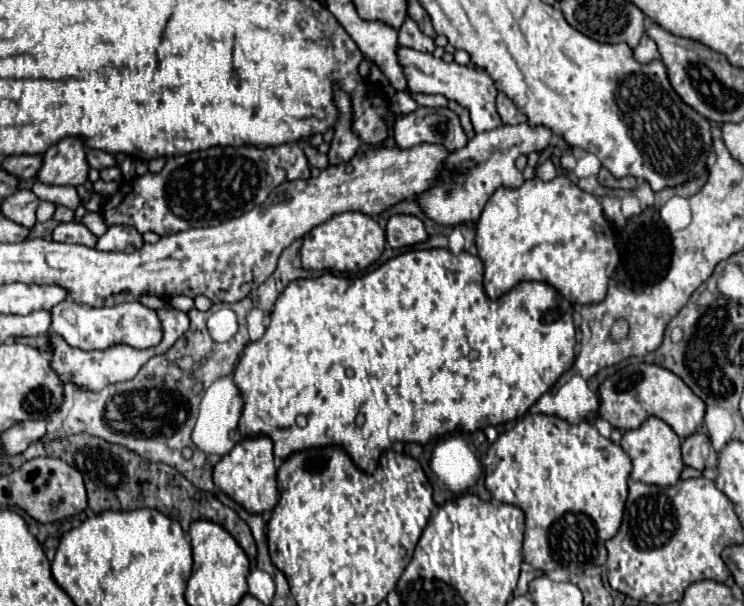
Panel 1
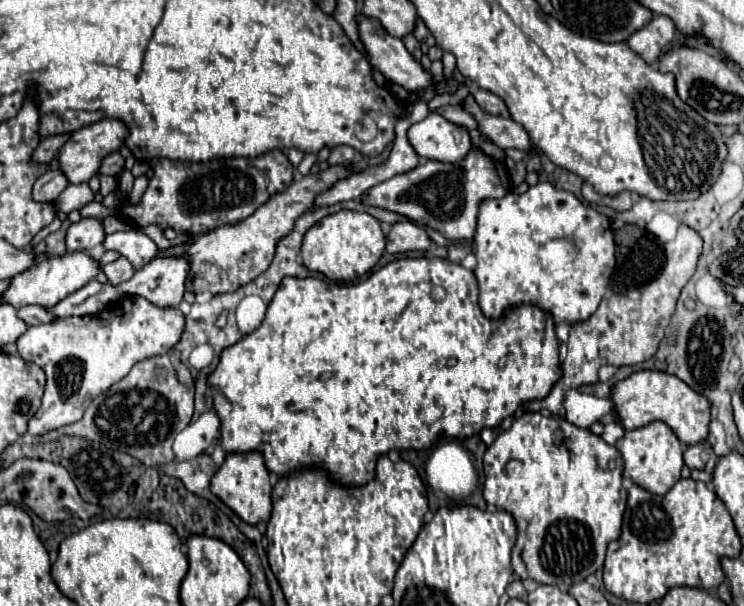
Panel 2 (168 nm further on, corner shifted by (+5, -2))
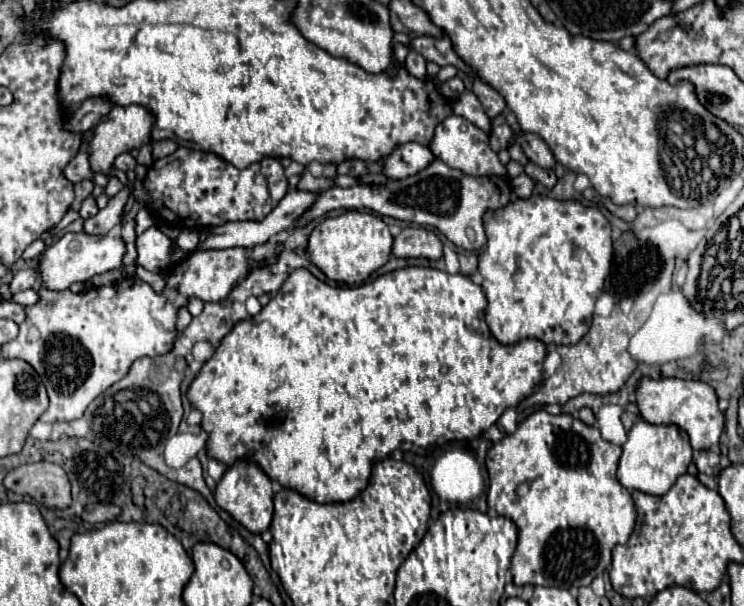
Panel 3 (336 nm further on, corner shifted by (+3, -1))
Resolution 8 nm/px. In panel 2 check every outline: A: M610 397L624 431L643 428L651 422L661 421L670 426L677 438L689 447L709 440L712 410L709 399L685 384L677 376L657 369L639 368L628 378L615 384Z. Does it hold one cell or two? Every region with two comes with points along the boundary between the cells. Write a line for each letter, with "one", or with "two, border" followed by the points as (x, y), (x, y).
A: one

